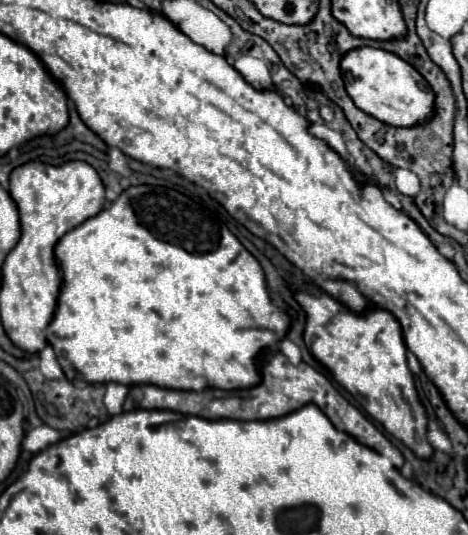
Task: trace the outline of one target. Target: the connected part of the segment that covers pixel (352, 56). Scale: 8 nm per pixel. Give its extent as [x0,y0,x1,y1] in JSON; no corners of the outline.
[340,45,434,127]

